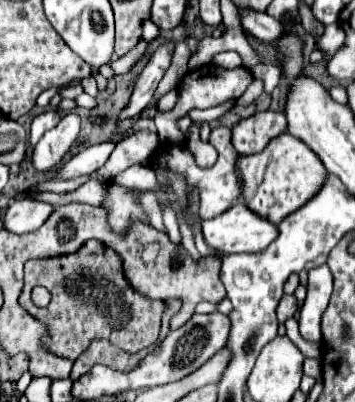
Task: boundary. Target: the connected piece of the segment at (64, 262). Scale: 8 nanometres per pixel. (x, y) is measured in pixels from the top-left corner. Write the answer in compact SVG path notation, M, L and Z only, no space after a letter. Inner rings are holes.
M90 240L78 252L68 256L28 260L24 272L26 284L18 302L48 328L48 334L42 336L40 342L50 354L76 360L88 348L92 338L108 338L126 352L140 352L156 344L164 302L140 298L140 294L128 286L118 254L106 250L102 242ZM34 286L46 286L50 290L52 300L46 308L32 304L30 292Z

